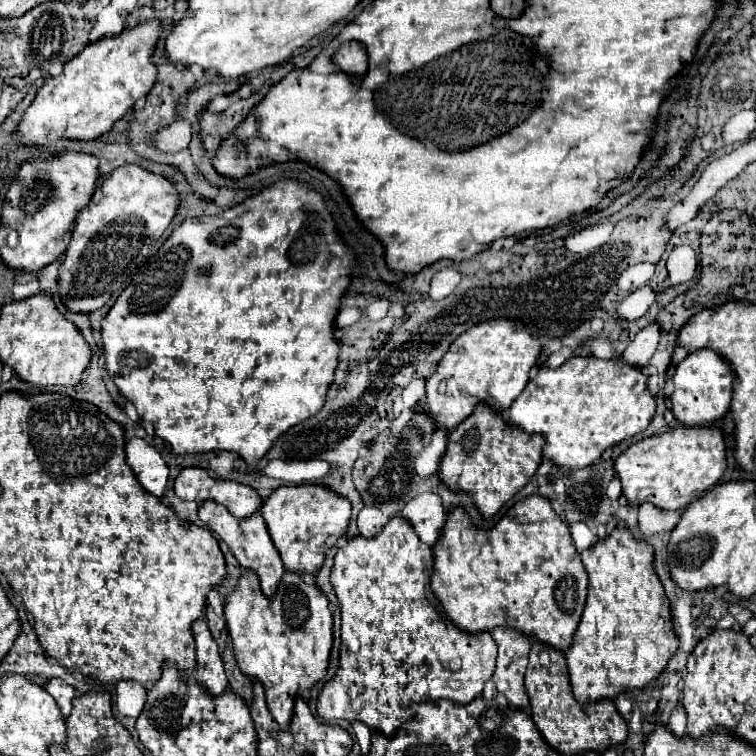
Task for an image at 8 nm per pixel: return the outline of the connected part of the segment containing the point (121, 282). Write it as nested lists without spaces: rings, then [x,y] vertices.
[[[138,165],[116,167],[102,181],[102,185],[96,185],[90,203],[80,211],[76,219],[72,239],[64,251],[64,259],[58,271],[58,279],[60,279],[58,295],[64,307],[70,313],[92,313],[112,297],[118,297],[126,289],[130,279],[136,275],[136,271],[146,263],[154,243],[166,231],[176,211],[178,211],[178,193],[164,177],[154,175]]]

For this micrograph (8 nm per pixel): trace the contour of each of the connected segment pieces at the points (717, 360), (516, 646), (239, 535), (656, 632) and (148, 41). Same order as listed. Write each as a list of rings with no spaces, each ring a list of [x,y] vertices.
[[[698,349],[690,353],[684,361],[680,361],[672,381],[674,381],[674,393],[670,397],[672,413],[676,421],[686,427],[708,425],[710,421],[724,417],[724,413],[730,409],[734,375],[730,371],[730,365],[720,355],[714,355],[714,351],[710,349]]]
[[[496,627],[490,635],[498,645],[496,671],[492,677],[498,693],[504,695],[510,705],[528,709],[528,695],[524,691],[524,673],[530,653],[528,637],[520,631],[510,631],[508,627]]]
[[[206,501],[198,509],[198,517],[200,517],[200,521],[204,525],[210,527],[212,533],[216,533],[228,545],[228,549],[234,553],[234,557],[240,563],[240,567],[250,569],[260,577],[260,585],[262,585],[264,595],[272,597],[276,587],[278,587],[278,581],[284,575],[284,567],[282,567],[280,555],[278,555],[274,543],[270,543],[270,533],[266,531],[266,523],[264,523],[262,515],[256,513],[250,519],[234,519],[230,515],[230,511],[226,511],[226,507],[216,505],[214,501]]]
[[[616,529],[612,535],[600,539],[594,547],[582,553],[582,563],[590,577],[588,599],[582,621],[574,635],[574,643],[566,653],[570,685],[578,703],[596,703],[602,699],[616,699],[620,693],[644,689],[654,681],[678,649],[678,637],[672,625],[670,601],[664,595],[660,579],[654,575],[654,549],[646,541],[634,541],[628,529]]]
[[[156,19],[126,29],[116,37],[106,37],[86,45],[76,57],[72,57],[64,71],[56,77],[48,77],[38,89],[36,99],[24,111],[20,125],[12,133],[16,145],[24,147],[48,147],[56,139],[94,141],[108,133],[112,125],[122,119],[136,101],[148,95],[156,83],[156,67],[150,61],[154,43],[160,33]]]

